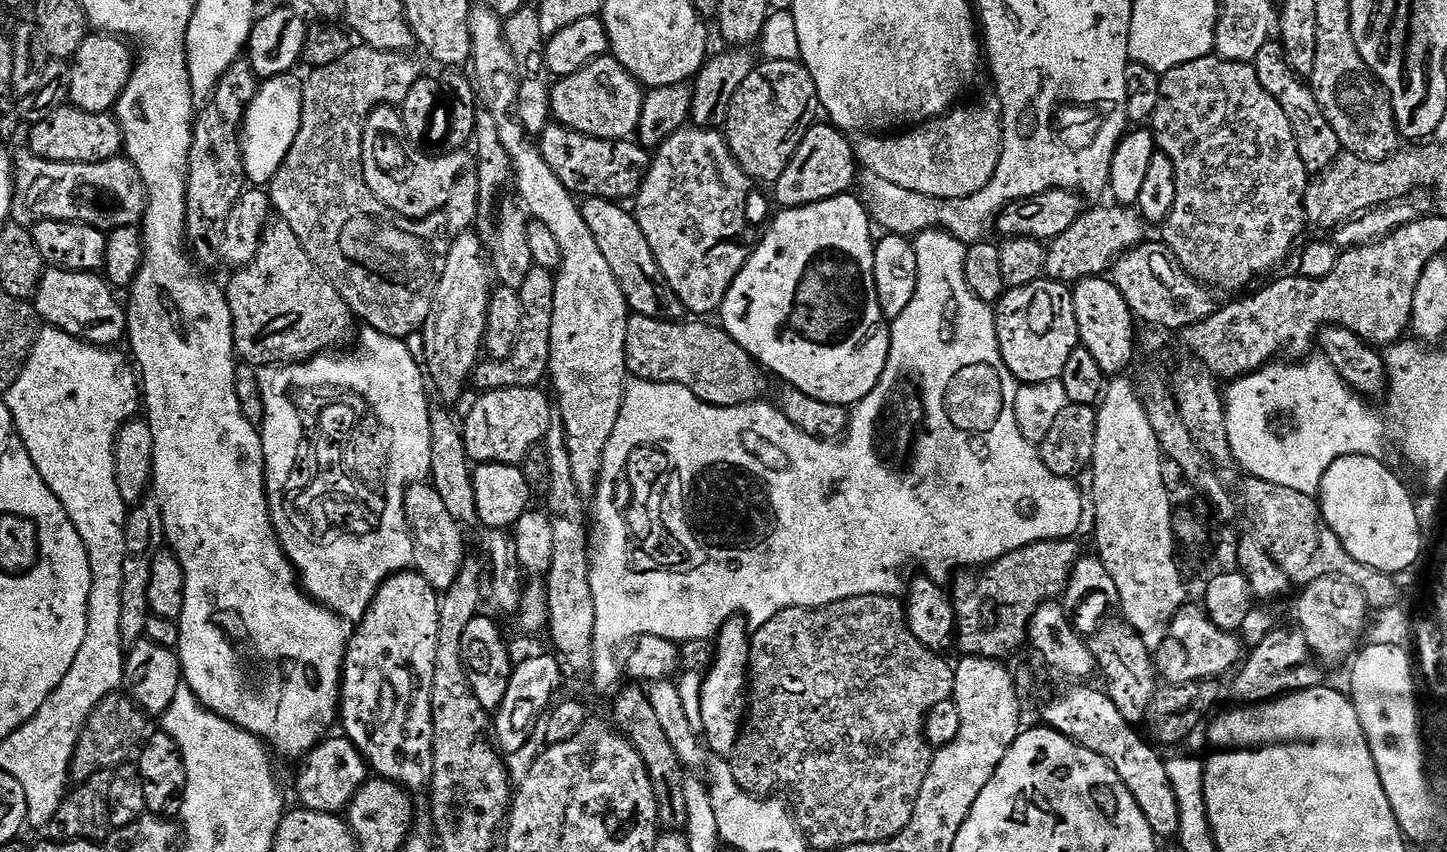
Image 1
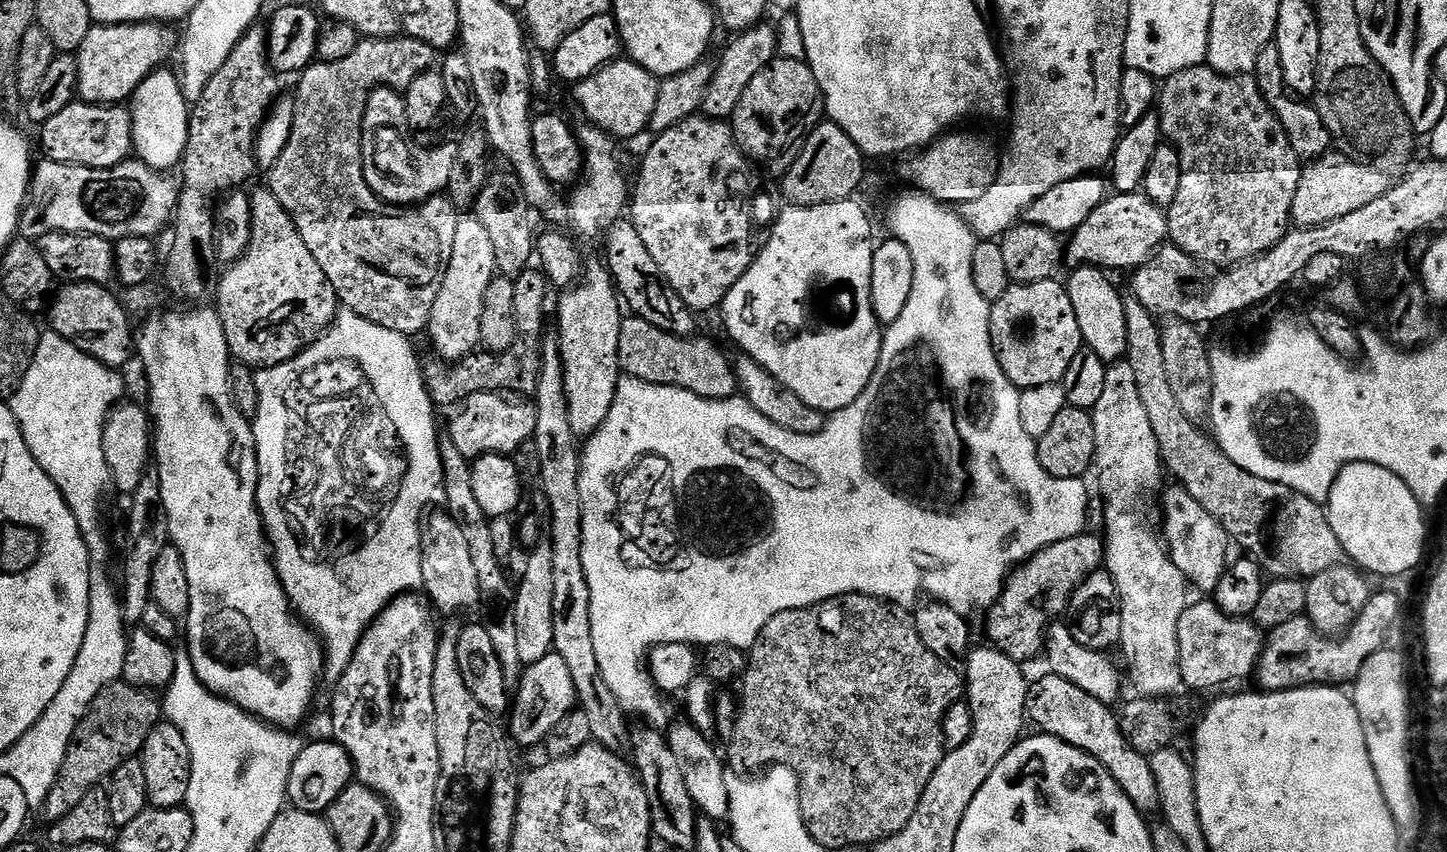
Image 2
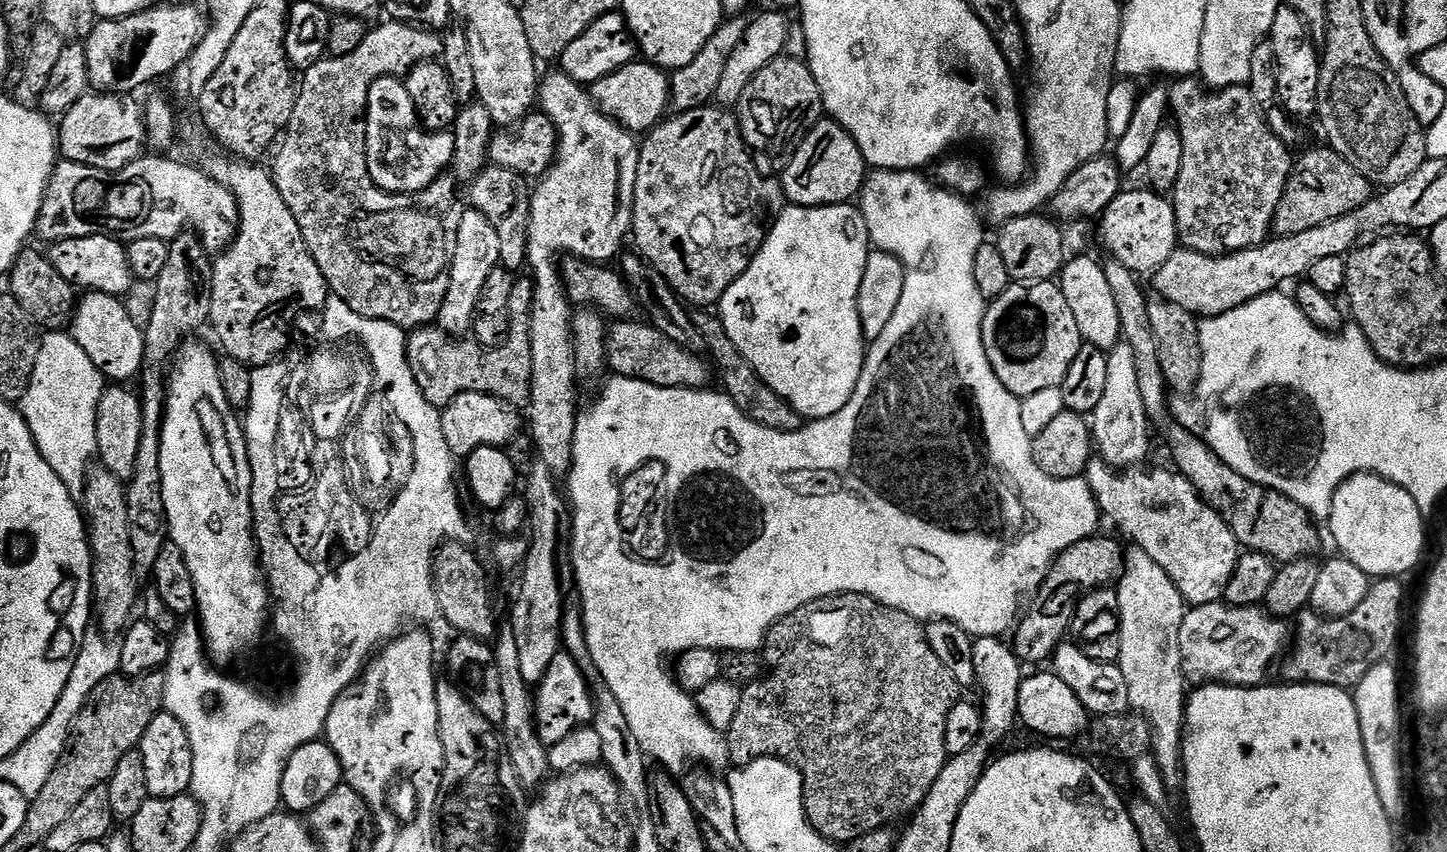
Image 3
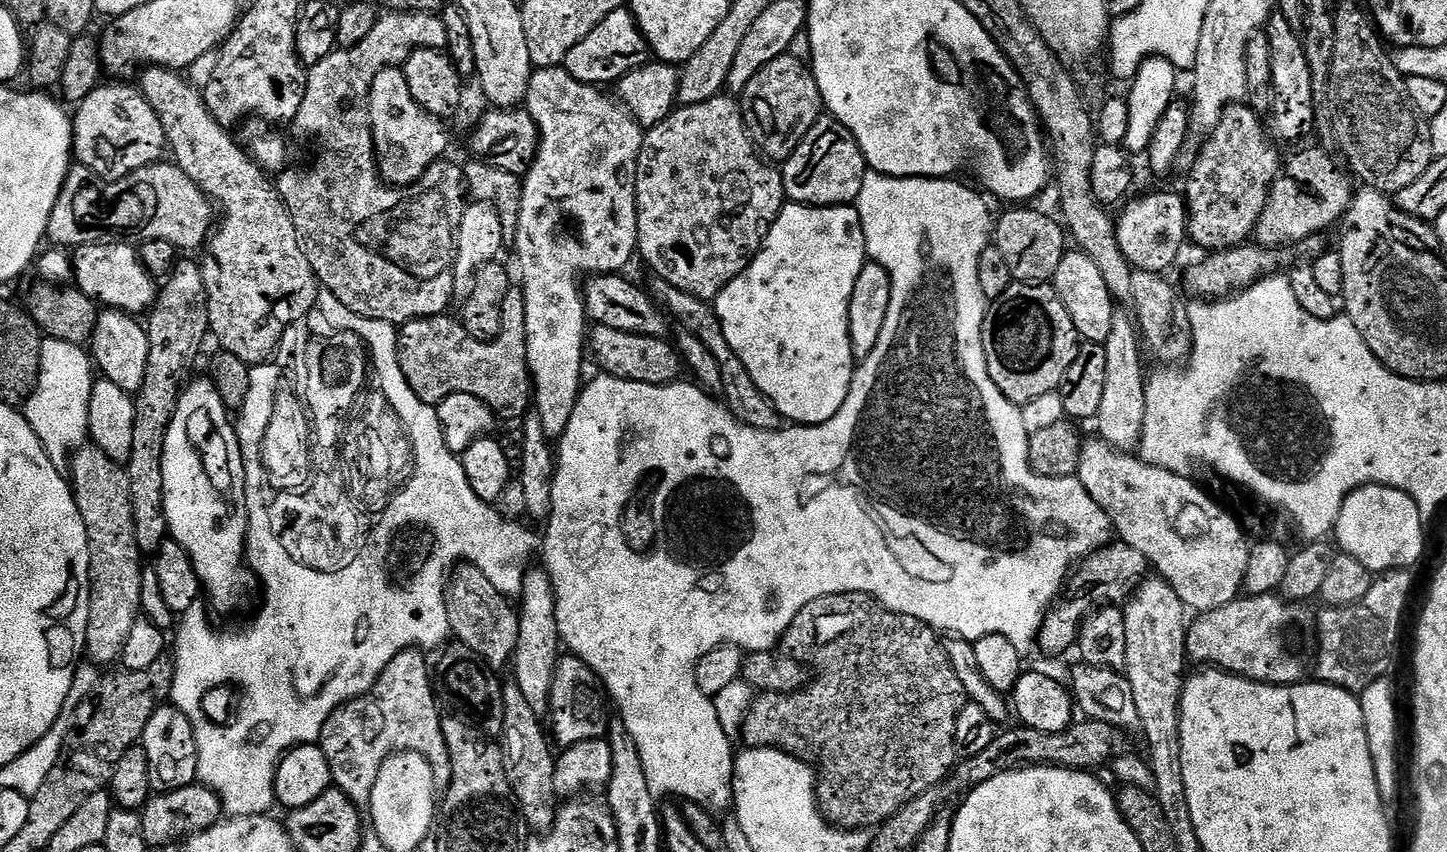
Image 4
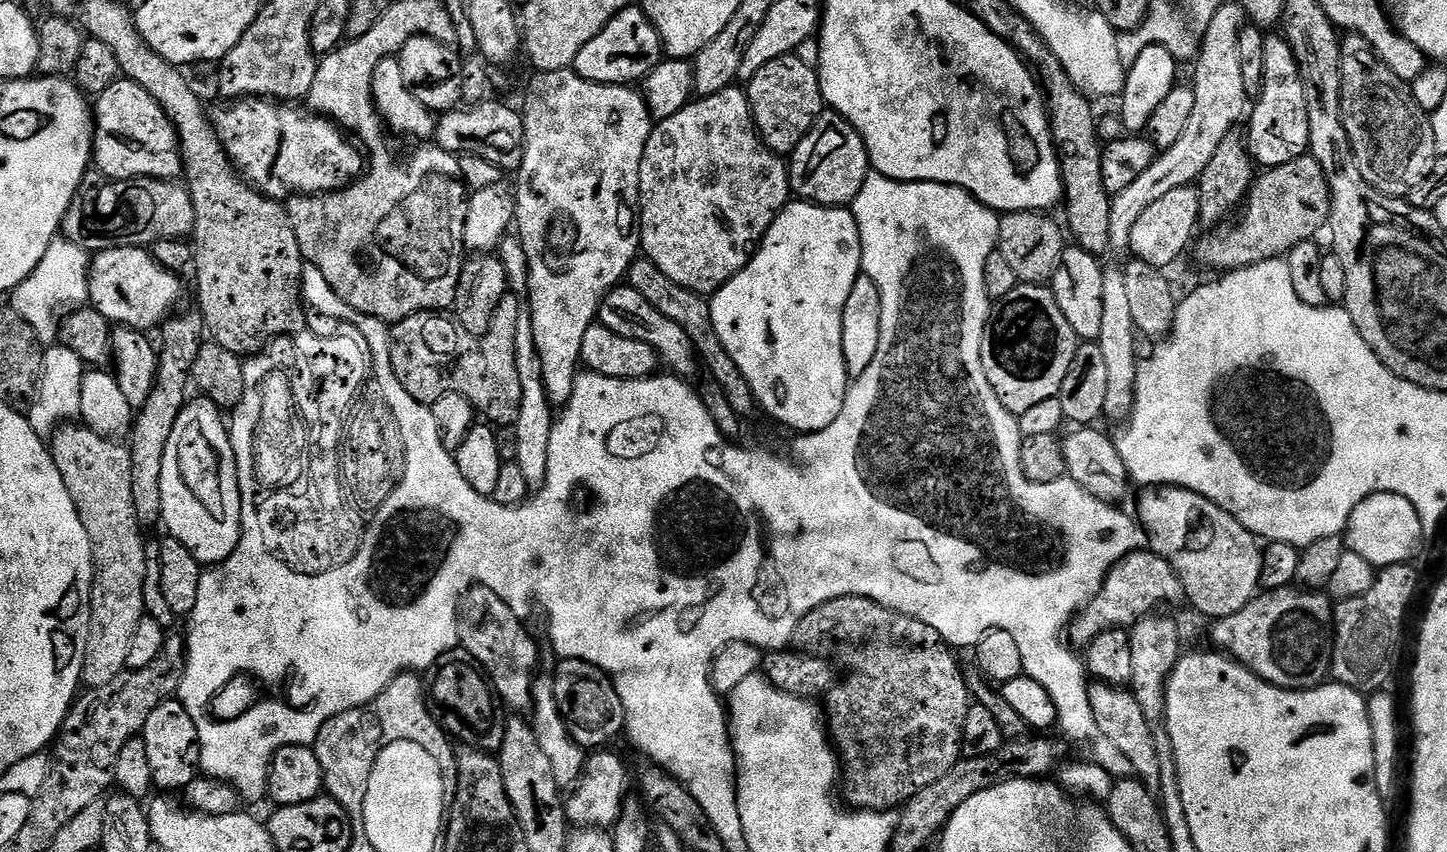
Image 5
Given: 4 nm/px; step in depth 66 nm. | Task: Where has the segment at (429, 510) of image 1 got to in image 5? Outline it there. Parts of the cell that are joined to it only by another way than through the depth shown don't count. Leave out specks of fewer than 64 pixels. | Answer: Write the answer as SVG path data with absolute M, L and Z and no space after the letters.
M474 584L460 597L460 644L478 658L497 697L516 708L512 710L531 709L532 682L538 675L536 644L524 629L524 623L510 606L504 604L501 596L486 586Z

